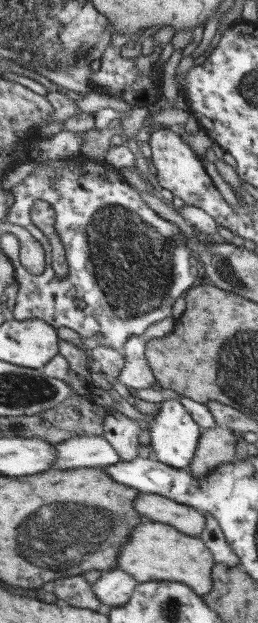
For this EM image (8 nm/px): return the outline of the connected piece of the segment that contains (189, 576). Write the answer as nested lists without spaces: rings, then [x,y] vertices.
[[[149,519],[141,525],[136,529],[136,537],[132,537],[132,545],[128,545],[128,549],[124,549],[124,557],[120,557],[120,569],[128,571],[140,584],[147,581],[184,582],[202,597],[212,591],[212,573],[217,561],[202,537],[198,539],[172,525]]]

